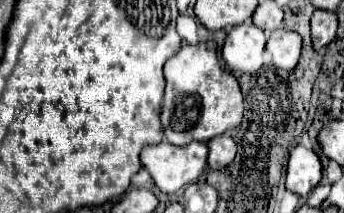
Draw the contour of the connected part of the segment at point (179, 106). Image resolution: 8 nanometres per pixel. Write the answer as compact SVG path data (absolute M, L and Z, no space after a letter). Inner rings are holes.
M183 41L181 51L165 63L165 101L161 123L165 137L173 145L187 145L191 141L209 141L223 135L229 129L241 125L243 119L243 95L237 79L225 71L217 59L217 45L213 41L189 45Z

